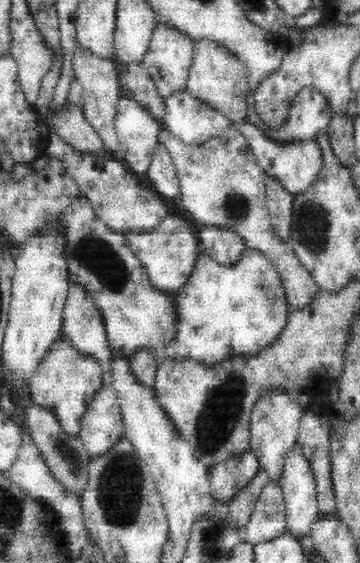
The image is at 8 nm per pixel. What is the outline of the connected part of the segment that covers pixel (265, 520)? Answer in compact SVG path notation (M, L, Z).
M270 479L255 500L241 537L257 543L259 539L273 539L285 533L288 529L283 492L278 480Z

